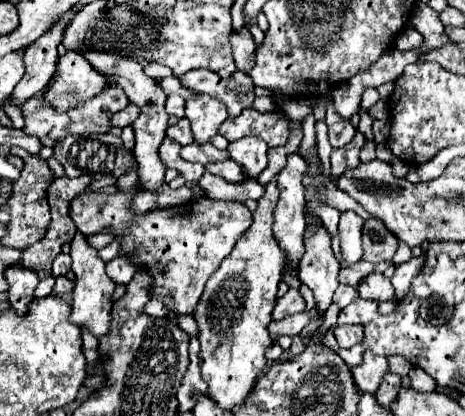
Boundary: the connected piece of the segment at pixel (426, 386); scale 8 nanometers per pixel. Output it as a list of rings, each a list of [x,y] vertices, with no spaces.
[[[418,366],[412,368],[408,376],[412,378],[412,388],[414,388],[414,390],[432,392],[432,390],[436,388],[436,380],[434,380],[430,374],[426,374],[422,368],[418,368]]]

